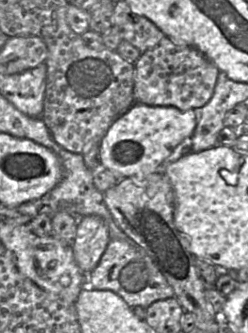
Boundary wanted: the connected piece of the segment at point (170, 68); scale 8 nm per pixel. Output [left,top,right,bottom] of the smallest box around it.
[134,36,220,110]

